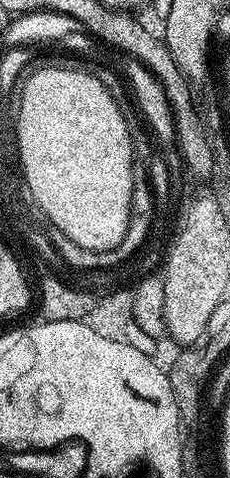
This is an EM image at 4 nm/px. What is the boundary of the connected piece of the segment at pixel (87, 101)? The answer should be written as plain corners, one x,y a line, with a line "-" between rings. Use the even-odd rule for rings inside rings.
39,68
36,74
26,75
23,95
18,95
20,114
24,123
23,162
25,174
31,177
35,203
63,226
75,242
83,242
88,248
111,250
122,243
131,225
134,177
131,174
133,143
125,118
116,110
113,96
100,86
97,79
85,76
81,71
63,71
59,68

